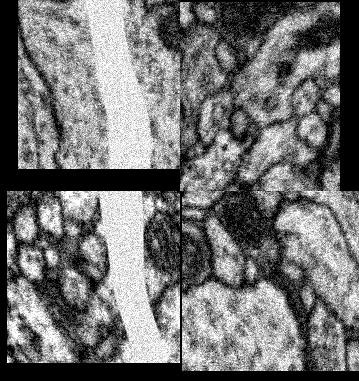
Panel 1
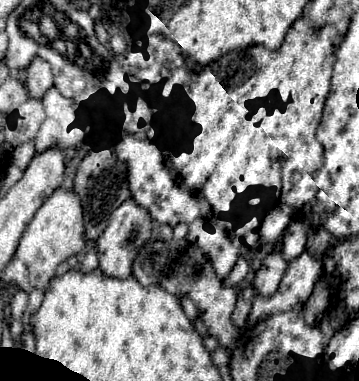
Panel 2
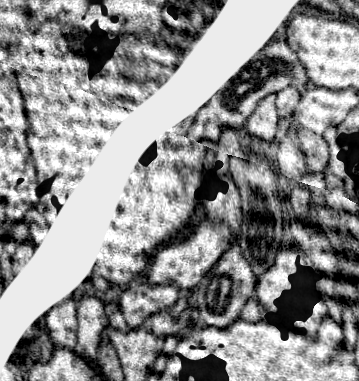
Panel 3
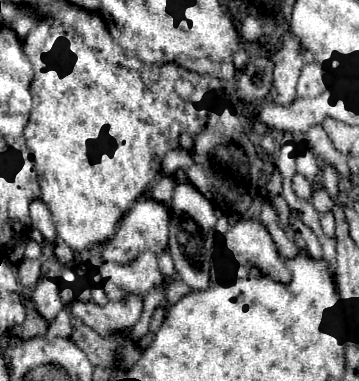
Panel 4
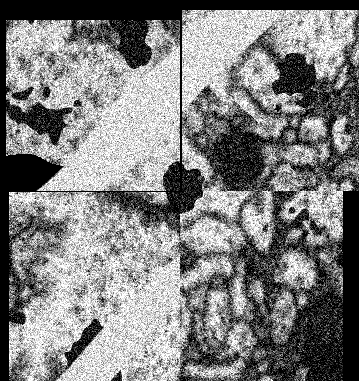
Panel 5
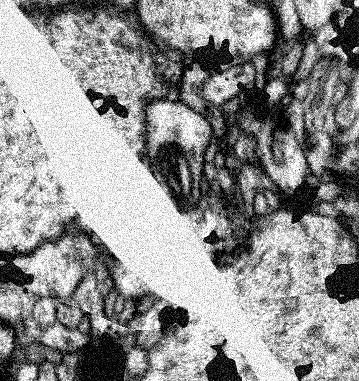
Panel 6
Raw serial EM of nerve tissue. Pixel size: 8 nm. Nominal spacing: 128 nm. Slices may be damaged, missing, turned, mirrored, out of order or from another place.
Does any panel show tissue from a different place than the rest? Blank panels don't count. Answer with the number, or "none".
none

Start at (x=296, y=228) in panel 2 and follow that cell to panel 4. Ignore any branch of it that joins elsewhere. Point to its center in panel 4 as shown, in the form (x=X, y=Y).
(x=29, y=271)

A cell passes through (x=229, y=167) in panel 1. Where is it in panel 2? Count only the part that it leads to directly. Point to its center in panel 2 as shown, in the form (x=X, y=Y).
(x=151, y=184)

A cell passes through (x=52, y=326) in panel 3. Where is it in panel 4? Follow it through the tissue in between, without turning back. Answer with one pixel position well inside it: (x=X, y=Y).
(x=45, y=295)

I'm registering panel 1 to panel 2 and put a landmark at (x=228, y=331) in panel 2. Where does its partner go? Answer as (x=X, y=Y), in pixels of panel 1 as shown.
(x=91, y=323)

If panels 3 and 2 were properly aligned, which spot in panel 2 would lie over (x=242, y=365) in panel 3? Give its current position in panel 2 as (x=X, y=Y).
(x=101, y=305)

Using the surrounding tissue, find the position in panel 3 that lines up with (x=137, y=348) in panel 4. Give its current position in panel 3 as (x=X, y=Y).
(x=158, y=375)

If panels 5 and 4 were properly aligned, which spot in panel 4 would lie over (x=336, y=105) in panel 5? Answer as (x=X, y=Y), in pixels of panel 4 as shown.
(x=59, y=261)

